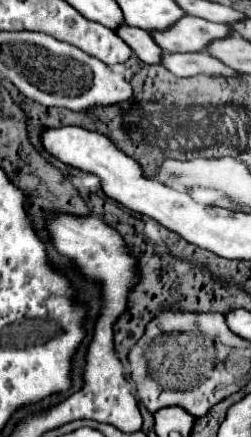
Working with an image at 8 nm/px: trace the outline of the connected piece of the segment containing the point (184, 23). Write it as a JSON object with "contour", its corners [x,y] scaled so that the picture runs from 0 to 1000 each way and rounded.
{"contour":[[[733,37],[653,73],[606,73],[606,87],[653,119],[813,119],[837,96],[908,87],[924,69],[781,37]]]}

